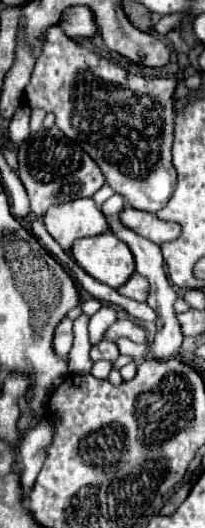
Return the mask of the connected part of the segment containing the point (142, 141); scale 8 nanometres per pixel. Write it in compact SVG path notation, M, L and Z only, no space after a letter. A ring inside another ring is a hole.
M59 25L49 27L45 35L43 55L37 59L29 85L25 87L25 99L29 107L41 107L55 115L57 127L73 141L81 143L85 153L93 157L93 161L103 171L109 187L123 195L127 205L141 211L159 211L167 205L173 195L177 173L171 163L171 143L173 143L173 91L178 85L175 79L143 79L127 73L123 67L109 63L101 55L77 45L73 39L65 37ZM119 87L131 91L129 97L151 97L153 105L147 107L141 101L127 101L127 105L119 111Z

